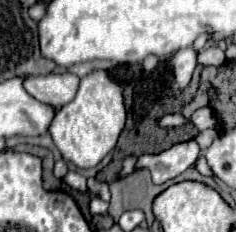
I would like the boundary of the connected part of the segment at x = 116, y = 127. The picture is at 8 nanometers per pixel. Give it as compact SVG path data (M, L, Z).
M98 70L90 76L84 76L76 98L56 112L56 118L50 126L50 136L66 162L72 162L78 168L92 168L114 150L124 122L126 108L122 87L107 72Z

